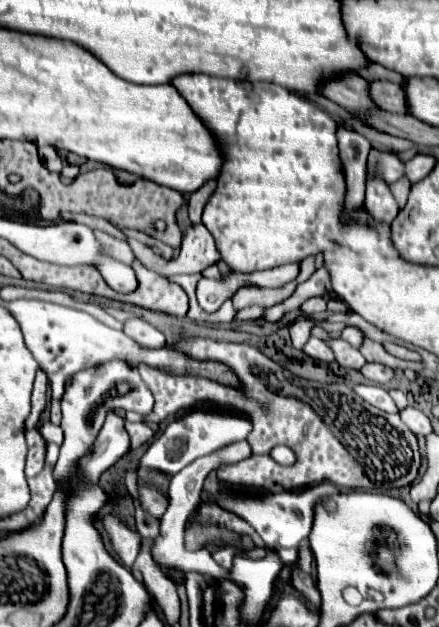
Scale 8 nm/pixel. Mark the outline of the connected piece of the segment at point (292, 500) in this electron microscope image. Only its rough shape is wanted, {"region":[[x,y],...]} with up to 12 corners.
{"region":[[335,484],[301,492],[217,492],[221,508],[247,520],[267,548],[309,538],[313,504]]}

